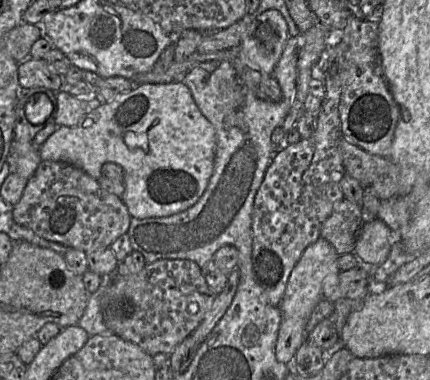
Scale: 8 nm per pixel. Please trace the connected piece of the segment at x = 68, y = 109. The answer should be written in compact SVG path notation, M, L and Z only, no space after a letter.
M61 89L57 91L57 112L54 124L57 127L75 126L81 118L85 118L87 114L97 109L101 104L98 98L84 100Z

